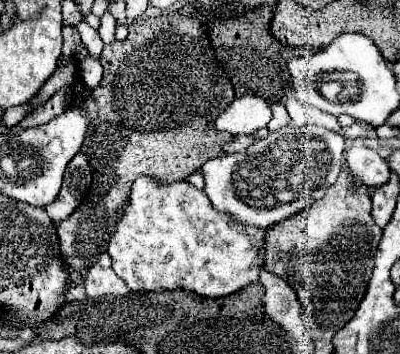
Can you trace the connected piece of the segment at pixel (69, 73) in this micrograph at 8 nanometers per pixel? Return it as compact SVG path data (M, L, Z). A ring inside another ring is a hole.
M67 63L67 65L63 65L61 69L57 69L55 73L53 73L53 77L47 81L47 85L43 87L43 93L39 93L33 101L31 101L31 105L39 105L39 103L45 103L55 91L59 91L61 87L71 87L71 83L73 83L73 79L75 79L75 71L77 71L77 67L73 65L73 63Z

